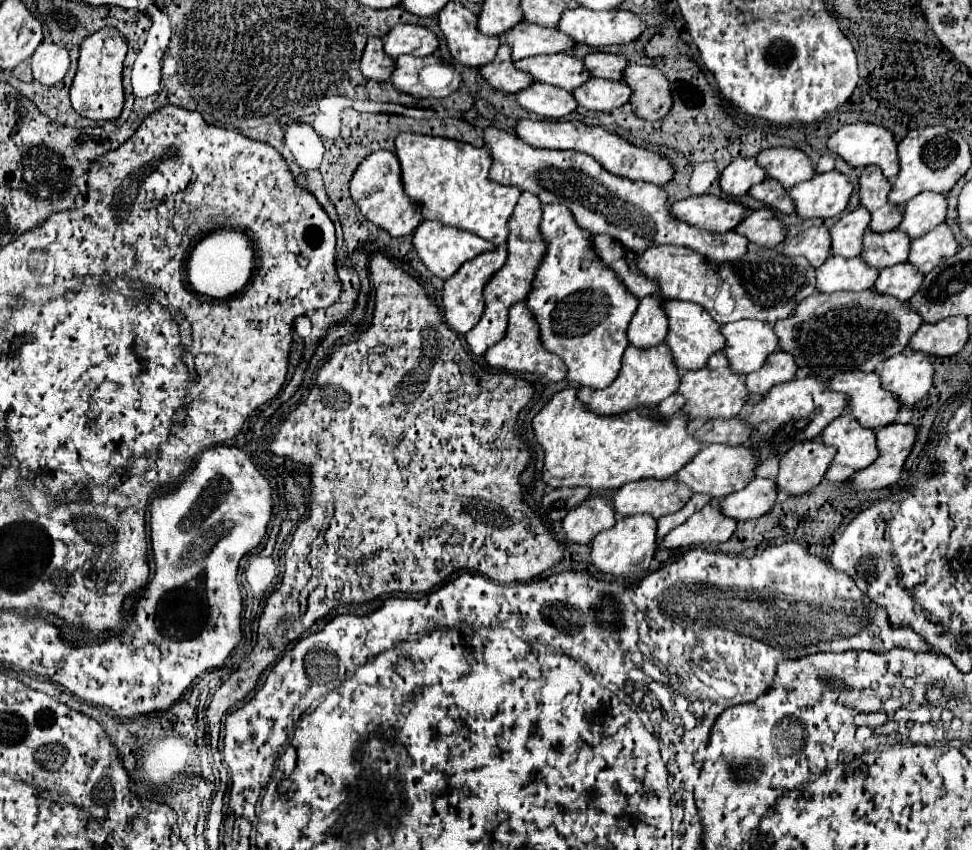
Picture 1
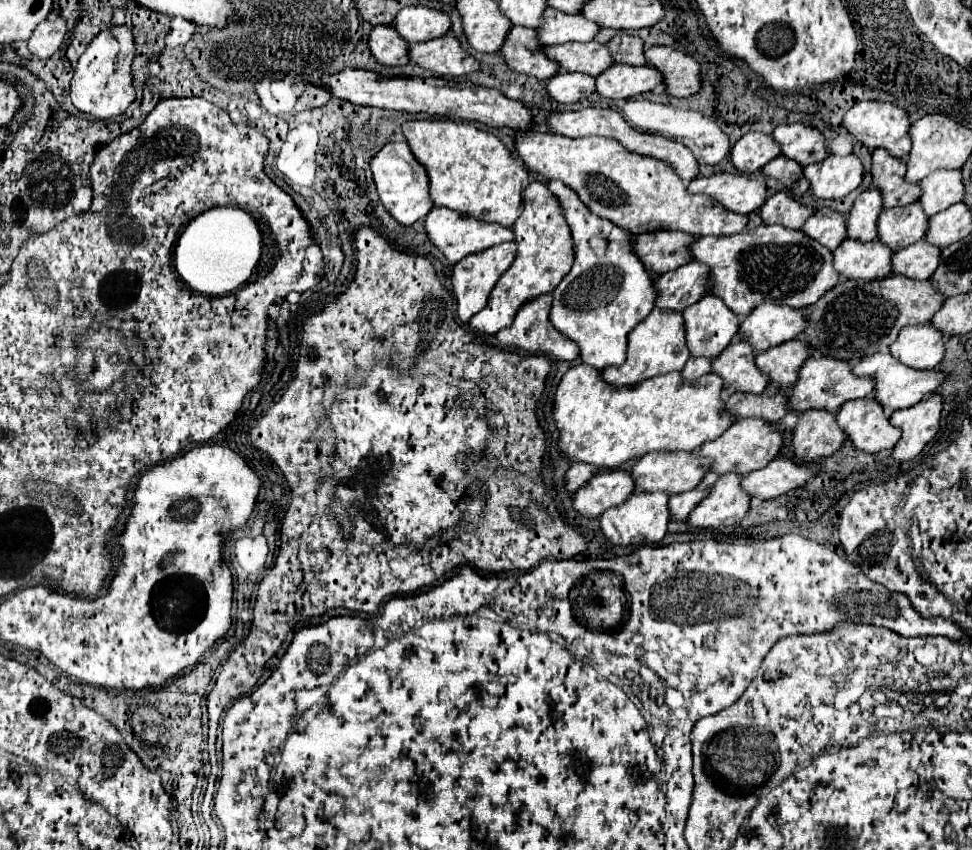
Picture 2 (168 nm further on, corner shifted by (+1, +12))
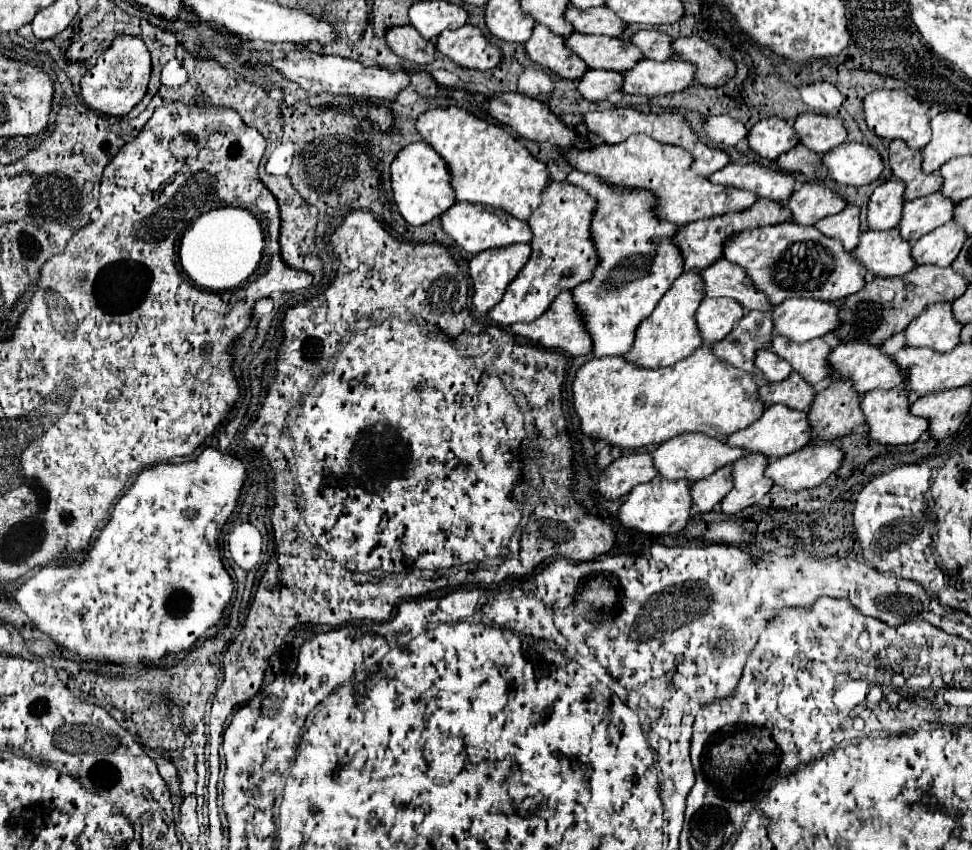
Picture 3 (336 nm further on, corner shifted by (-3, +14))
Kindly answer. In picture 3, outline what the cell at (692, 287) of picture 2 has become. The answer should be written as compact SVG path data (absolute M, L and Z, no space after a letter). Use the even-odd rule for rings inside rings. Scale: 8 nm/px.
M720 258L712 266L704 268L700 272L700 278L704 282L704 298L726 296L734 298L748 310L762 310L762 312L772 310L764 294L752 286L744 270L736 264L730 264L726 258Z

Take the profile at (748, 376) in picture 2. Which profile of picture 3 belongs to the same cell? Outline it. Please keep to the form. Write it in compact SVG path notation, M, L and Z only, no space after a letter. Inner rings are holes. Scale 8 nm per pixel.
M762 348L762 352L758 352L754 364L768 382L782 382L792 372L792 368L786 360L780 360L772 350L766 350L766 348Z

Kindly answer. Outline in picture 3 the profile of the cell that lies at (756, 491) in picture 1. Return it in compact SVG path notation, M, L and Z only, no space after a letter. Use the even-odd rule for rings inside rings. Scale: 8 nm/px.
M808 444L798 452L772 460L764 474L782 490L798 492L822 484L842 464L842 452L832 444Z

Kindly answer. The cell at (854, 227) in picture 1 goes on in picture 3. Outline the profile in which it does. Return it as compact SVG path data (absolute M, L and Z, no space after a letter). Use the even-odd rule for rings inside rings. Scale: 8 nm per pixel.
M896 178L880 184L868 202L868 228L890 230L902 218L904 184Z

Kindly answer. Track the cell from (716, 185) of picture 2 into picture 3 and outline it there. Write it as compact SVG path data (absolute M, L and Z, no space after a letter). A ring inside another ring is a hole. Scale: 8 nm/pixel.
M756 162L752 164L728 164L722 170L708 176L712 184L730 186L738 190L750 190L758 198L774 202L786 202L794 190L794 176L782 170L766 168Z

